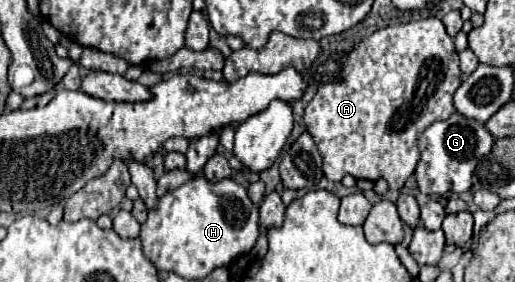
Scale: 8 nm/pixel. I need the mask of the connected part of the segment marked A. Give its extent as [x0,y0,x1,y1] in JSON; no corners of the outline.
[304,17,462,189]

